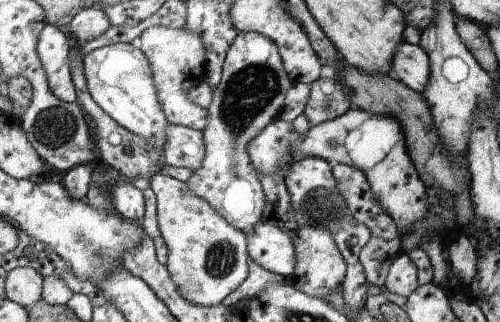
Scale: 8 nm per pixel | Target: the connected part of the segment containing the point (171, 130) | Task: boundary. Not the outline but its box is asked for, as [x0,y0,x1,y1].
[163,121,206,173]

